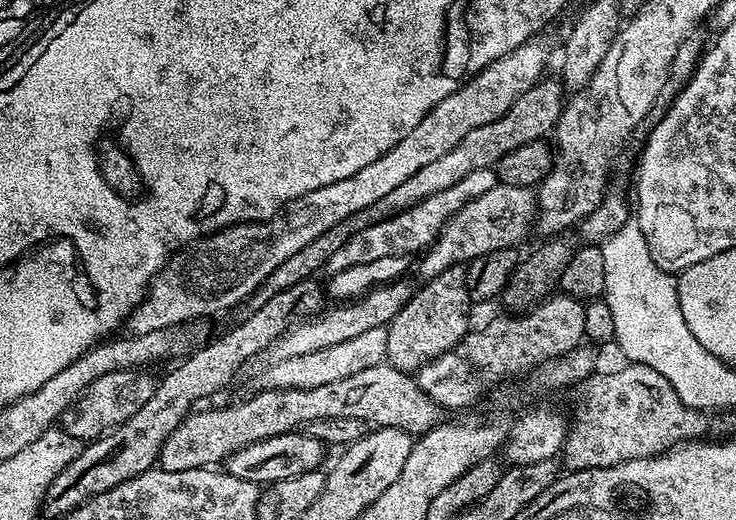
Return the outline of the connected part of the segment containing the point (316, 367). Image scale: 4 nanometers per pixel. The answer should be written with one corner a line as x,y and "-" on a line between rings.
380,327
363,331
356,338
349,338
336,346
328,346
322,350
311,351
310,354
296,358
274,362
263,372
264,388
313,388
324,386
326,382
334,382
338,378
350,378
350,374
358,374
358,370
370,370
370,366
378,366
388,360
388,329

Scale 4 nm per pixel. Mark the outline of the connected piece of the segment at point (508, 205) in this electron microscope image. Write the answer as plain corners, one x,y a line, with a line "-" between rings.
496,183
490,190
486,190
486,194
466,202
466,206
462,206
445,222
436,241
419,257
421,277
432,280
450,266
464,264
482,254
490,254
490,250
519,245
519,240
533,227
537,208
532,188

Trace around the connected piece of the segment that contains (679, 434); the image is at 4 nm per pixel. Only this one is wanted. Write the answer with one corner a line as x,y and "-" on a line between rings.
645,364
623,365
617,372
604,372
593,374
584,381
582,391
585,400
576,408
576,417
567,429
564,438
562,457
564,456
565,469
579,470
581,468
609,468
623,460
646,458
656,456
659,452
676,447
686,440
698,440
707,437
708,416
707,411
691,408
681,402
678,394
674,394
674,386
658,374
658,370
650,370

